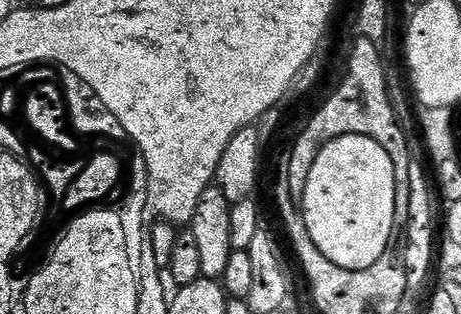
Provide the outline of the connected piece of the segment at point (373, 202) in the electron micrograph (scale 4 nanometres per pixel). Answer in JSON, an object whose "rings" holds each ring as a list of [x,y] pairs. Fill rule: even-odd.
{"rings":[[[343,135],[329,141],[317,152],[312,165],[308,166],[305,190],[299,193],[299,208],[304,232],[311,235],[311,243],[344,269],[366,269],[387,251],[393,237],[395,223],[395,167],[387,151],[375,143],[375,139],[363,135]]]}

